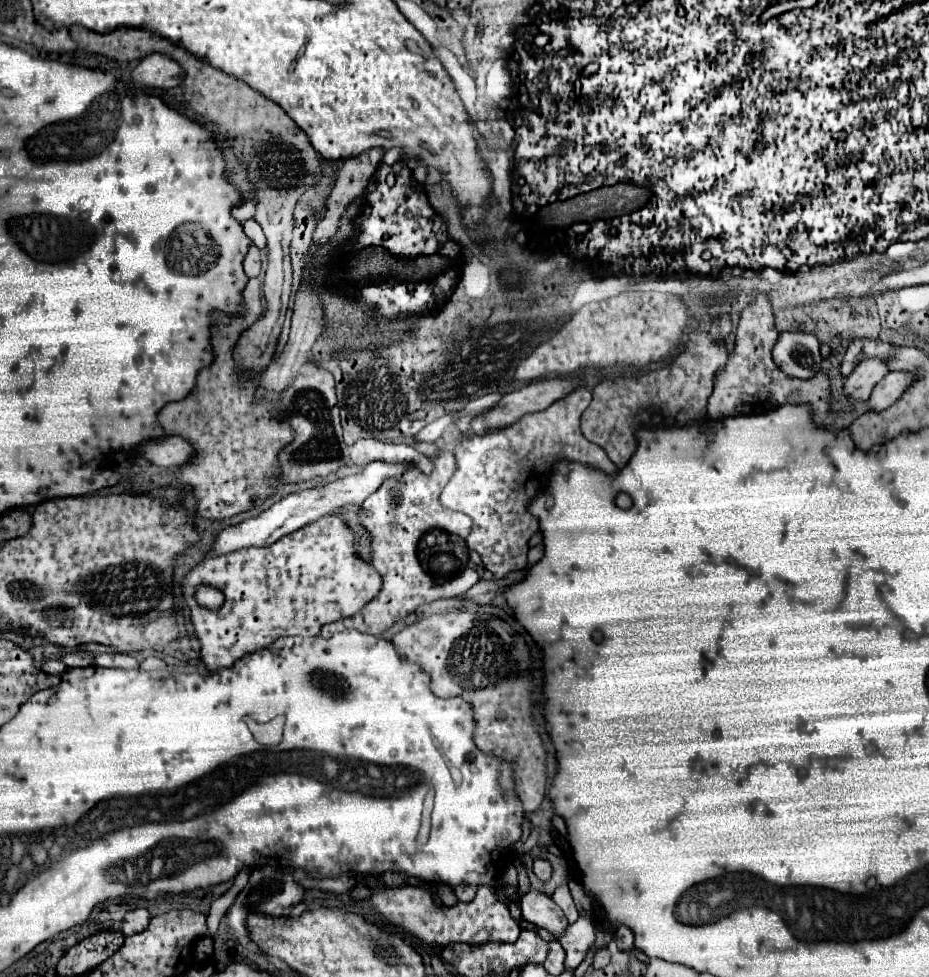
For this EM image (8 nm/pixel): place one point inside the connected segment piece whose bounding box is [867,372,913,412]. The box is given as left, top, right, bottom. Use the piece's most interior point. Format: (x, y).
(891, 387)

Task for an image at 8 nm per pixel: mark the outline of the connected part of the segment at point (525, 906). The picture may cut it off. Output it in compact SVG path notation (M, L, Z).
M527 892L521 896L521 910L523 918L533 922L539 928L549 930L555 938L561 938L565 934L569 922L563 914L563 910L543 892Z

